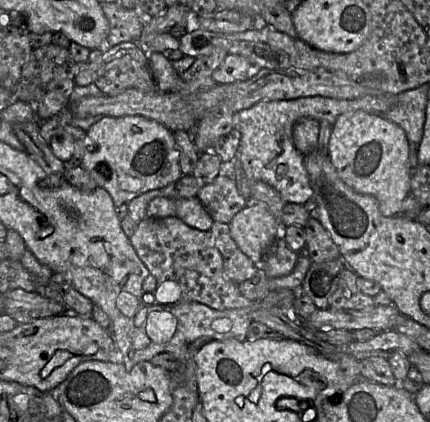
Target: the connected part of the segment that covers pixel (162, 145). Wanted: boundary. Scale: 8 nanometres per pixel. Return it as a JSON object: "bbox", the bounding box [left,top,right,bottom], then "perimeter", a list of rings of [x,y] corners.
{"bbox":[81,115,183,208],"perimeter":[[[135,115],[104,116],[92,125],[86,134],[87,146],[81,166],[100,184],[99,188],[109,193],[115,208],[128,204],[148,191],[176,183],[183,176],[179,166],[179,150],[173,132],[157,121]]]}

